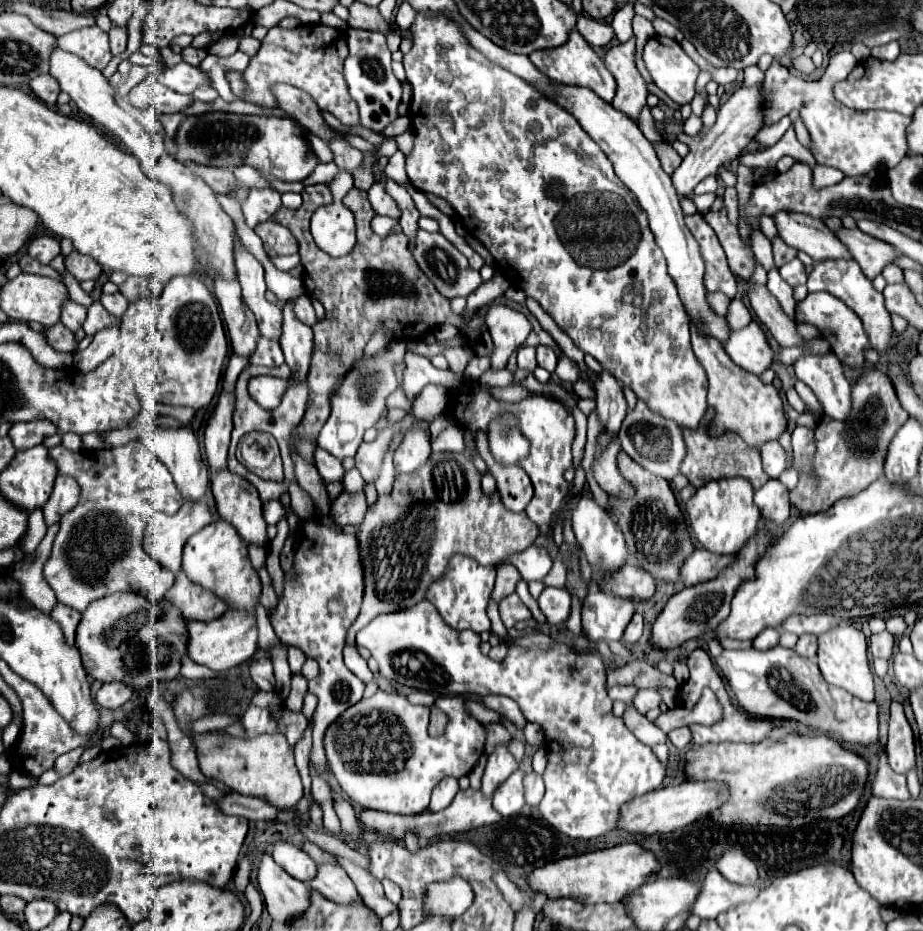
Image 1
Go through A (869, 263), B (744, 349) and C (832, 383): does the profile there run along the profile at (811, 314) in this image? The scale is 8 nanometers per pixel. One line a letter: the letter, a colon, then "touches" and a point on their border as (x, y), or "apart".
A: apart
B: apart
C: touches (836, 356)

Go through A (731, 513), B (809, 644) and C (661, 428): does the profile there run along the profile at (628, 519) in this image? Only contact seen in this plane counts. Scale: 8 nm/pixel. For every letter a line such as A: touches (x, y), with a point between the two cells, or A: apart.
A: touches (687, 525)
B: apart
C: touches (644, 468)

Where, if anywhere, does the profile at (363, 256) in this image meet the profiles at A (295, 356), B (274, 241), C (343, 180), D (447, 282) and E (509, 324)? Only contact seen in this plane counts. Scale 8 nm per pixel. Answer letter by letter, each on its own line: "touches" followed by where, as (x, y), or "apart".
A: touches (311, 352)
B: touches (290, 232)
C: touches (330, 191)
D: touches (426, 274)
E: touches (490, 335)

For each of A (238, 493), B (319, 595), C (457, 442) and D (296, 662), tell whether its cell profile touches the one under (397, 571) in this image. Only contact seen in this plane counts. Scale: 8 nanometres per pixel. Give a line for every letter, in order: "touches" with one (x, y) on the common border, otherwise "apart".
A: apart
B: touches (363, 578)
C: touches (448, 451)
D: apart

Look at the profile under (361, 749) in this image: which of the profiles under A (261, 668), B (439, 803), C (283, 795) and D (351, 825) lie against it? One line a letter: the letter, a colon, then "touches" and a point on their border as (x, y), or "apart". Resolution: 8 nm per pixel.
A: apart
B: touches (436, 785)
C: apart
D: touches (346, 797)

